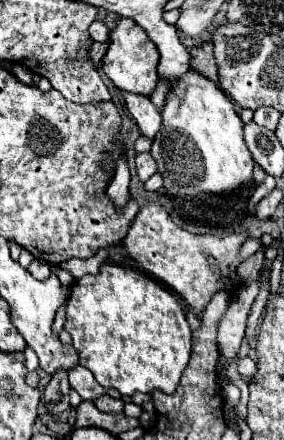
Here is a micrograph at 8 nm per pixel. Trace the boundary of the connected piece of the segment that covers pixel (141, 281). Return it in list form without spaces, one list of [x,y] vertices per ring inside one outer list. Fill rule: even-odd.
[[[112,262],[102,264],[98,274],[82,276],[72,284],[64,330],[72,336],[72,346],[78,352],[80,364],[88,368],[104,388],[116,388],[126,396],[132,396],[134,392],[150,394],[152,390],[172,394],[192,352],[192,332],[178,298],[150,274]]]

